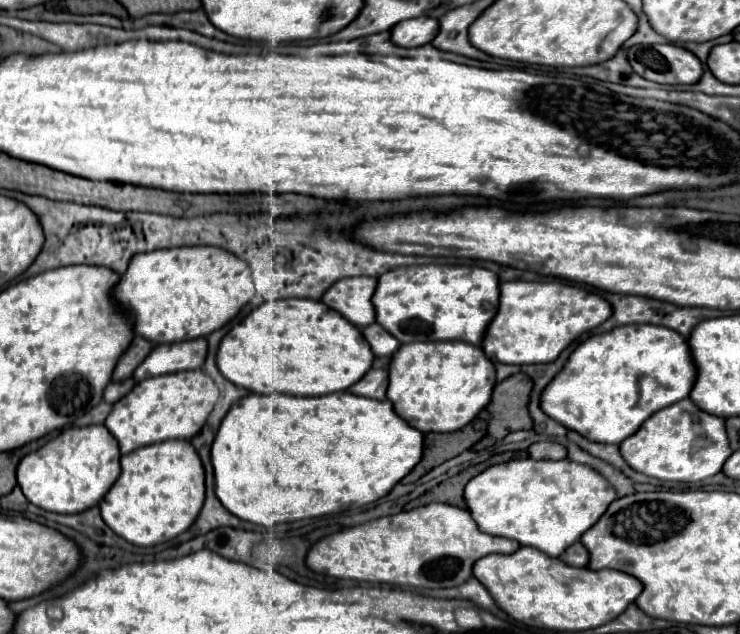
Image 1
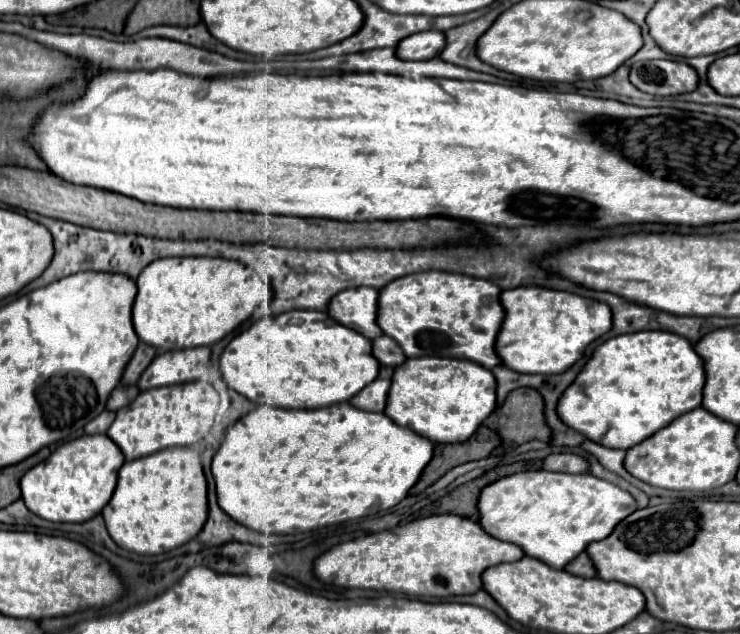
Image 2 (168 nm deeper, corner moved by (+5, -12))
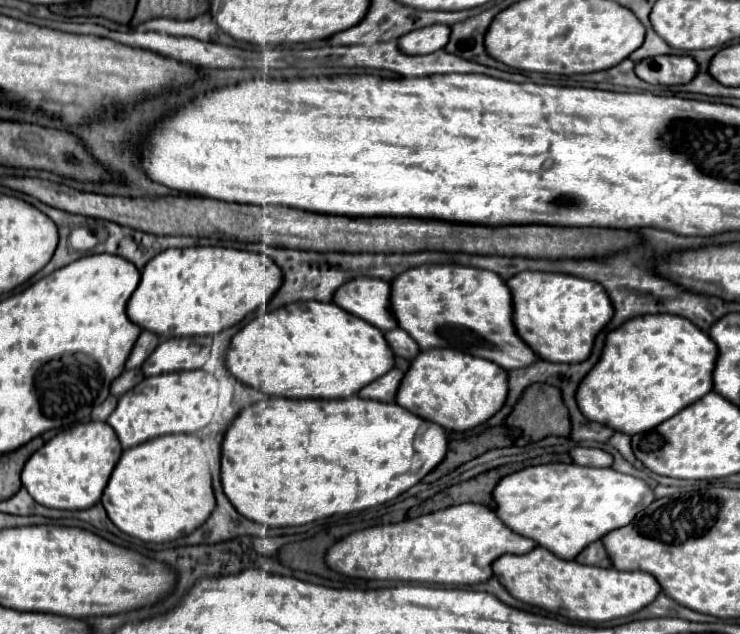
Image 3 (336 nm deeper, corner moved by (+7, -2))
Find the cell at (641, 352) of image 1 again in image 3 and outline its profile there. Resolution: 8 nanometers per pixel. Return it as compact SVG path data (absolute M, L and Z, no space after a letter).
M647 314L627 320L623 326L609 332L603 354L595 368L583 378L577 390L577 404L585 418L611 426L617 432L637 434L647 432L667 418L673 418L683 408L691 406L713 390L713 370L717 362L717 344L699 326L687 318L673 314Z

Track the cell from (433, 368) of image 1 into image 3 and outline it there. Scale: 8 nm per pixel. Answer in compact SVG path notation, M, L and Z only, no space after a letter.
M431 348L419 352L411 362L395 402L429 422L437 422L449 432L465 432L487 422L503 408L509 392L507 378L509 374L505 368L485 358L451 348Z

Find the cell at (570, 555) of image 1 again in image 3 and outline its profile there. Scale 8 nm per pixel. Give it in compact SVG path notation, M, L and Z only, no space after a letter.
M593 542L589 544L577 558L575 558L579 564L591 564L591 566L603 566L603 568L609 568L611 566L611 560L605 552L605 546L603 542Z

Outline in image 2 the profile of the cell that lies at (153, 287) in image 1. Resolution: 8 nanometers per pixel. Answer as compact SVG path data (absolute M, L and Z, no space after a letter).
M159 258L151 262L137 276L137 296L133 302L133 326L145 344L159 350L183 350L195 346L211 346L223 336L233 332L243 320L247 320L263 298L271 294L267 282L263 282L251 268L225 258Z

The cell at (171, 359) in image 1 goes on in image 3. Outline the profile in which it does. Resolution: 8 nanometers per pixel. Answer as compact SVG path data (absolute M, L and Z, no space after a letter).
M211 336L193 338L169 338L157 346L157 350L145 360L143 374L157 376L165 372L201 368L211 352Z

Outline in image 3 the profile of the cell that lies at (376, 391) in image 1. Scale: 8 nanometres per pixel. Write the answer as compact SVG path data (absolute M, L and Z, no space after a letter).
M393 368L385 376L377 378L369 386L365 386L359 396L361 398L371 398L371 400L381 400L381 402L395 402L395 394L399 390L399 384L403 380L403 372Z

